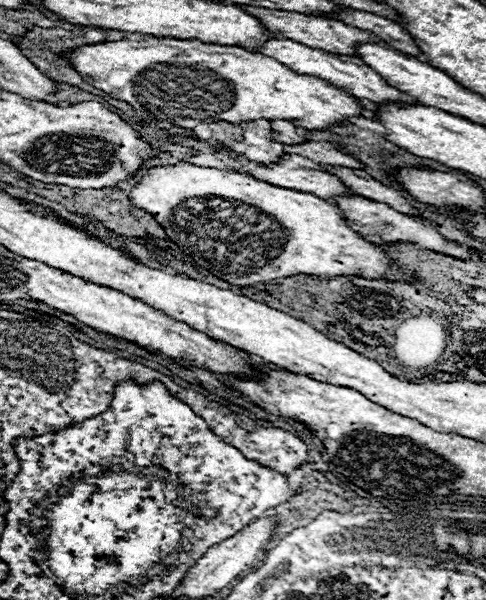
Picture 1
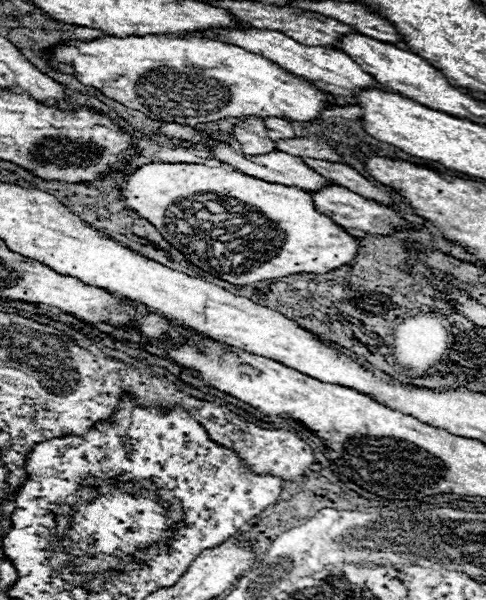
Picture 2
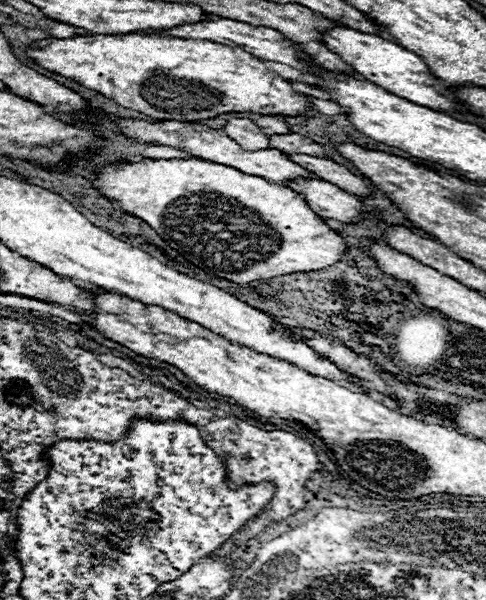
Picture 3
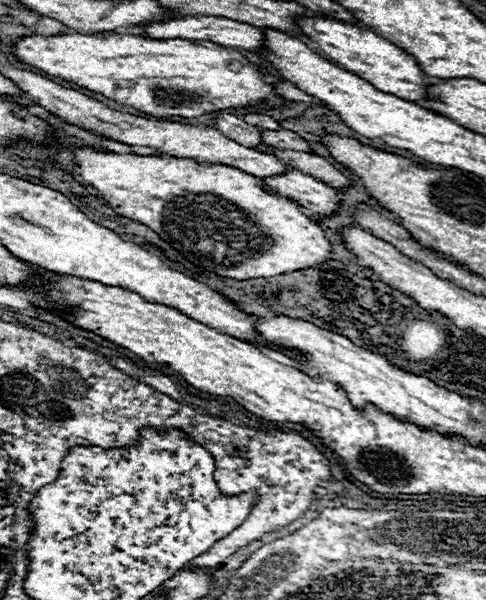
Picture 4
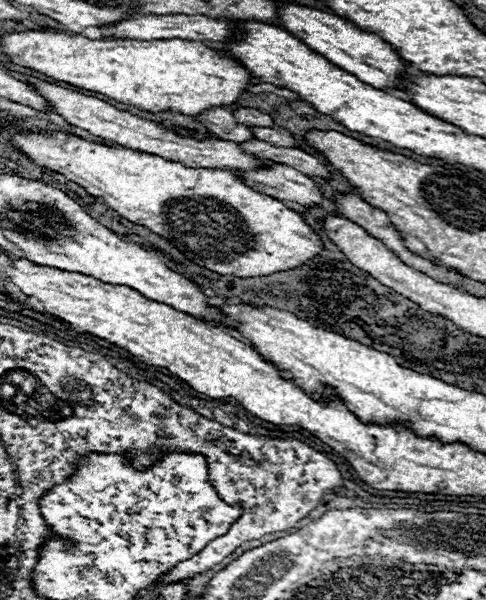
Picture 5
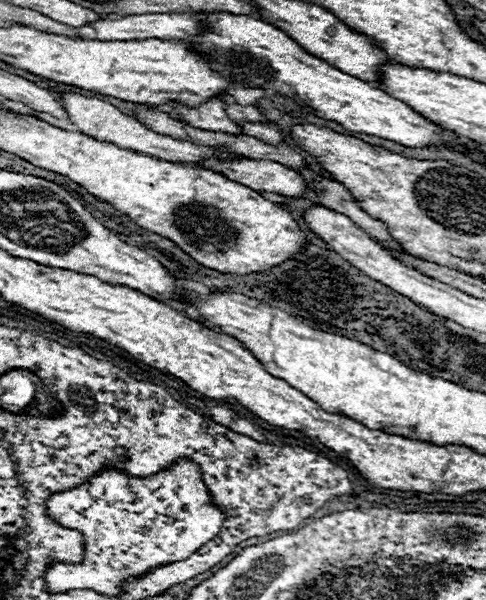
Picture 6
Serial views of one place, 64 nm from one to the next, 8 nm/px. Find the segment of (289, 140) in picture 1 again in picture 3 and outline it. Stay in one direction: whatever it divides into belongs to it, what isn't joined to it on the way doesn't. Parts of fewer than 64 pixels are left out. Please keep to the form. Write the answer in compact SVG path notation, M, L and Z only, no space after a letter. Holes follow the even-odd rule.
M260 116L258 120L254 120L266 134L286 134L290 132L288 130L288 124L284 124L280 118L276 116Z

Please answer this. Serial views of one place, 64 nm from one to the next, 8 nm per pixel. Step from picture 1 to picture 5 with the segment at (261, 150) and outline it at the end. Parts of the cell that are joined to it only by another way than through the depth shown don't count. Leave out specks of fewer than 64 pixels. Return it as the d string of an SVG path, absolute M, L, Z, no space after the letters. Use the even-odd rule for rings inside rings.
M224 106L208 108L206 112L194 116L208 132L216 134L218 138L232 140L232 142L244 142L252 138L252 132L248 126L234 120L234 116Z

